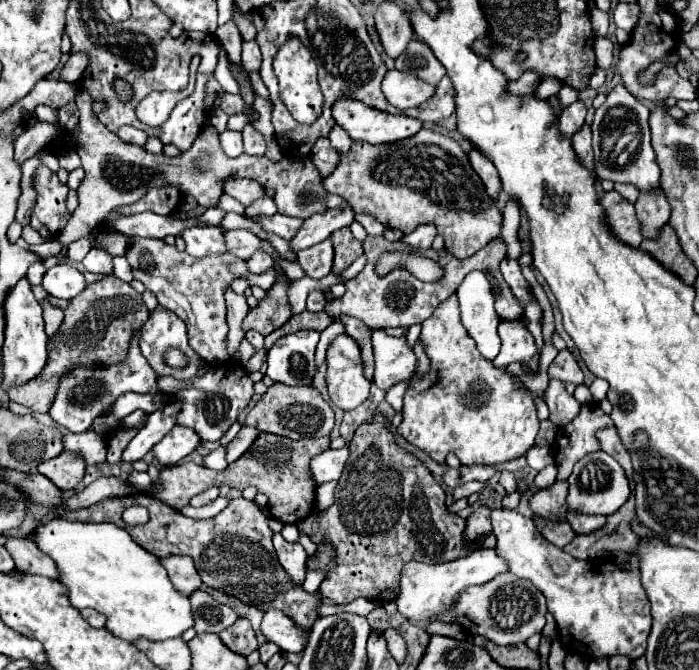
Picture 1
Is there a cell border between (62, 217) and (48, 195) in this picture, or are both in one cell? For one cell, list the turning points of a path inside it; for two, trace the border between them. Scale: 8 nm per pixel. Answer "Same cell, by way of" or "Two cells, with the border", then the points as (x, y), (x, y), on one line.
Same cell, by way of (56, 210)

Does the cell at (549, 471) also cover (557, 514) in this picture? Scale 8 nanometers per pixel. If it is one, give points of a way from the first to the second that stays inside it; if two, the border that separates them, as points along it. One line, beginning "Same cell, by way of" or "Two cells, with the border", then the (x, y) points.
Two cells, with the border (535, 490), (551, 488), (557, 481)

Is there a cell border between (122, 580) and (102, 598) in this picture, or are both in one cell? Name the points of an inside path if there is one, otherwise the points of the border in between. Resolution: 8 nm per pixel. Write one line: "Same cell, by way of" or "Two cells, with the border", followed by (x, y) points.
Same cell, by way of (104, 601)

